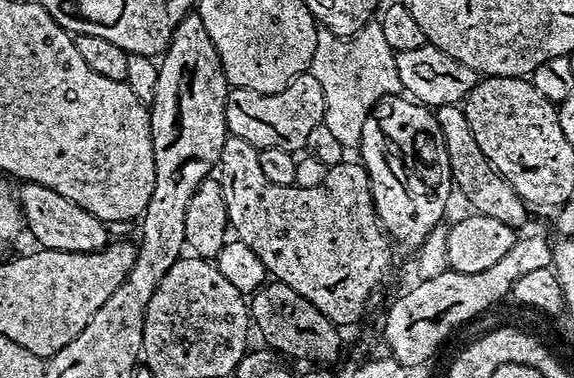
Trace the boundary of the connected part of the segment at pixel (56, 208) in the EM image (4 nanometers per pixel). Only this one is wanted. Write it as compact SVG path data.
M23 182L17 188L18 206L22 208L24 227L27 232L34 234L34 239L39 248L47 251L75 251L88 253L98 251L108 242L107 224L103 223L88 209L80 209L68 197L60 197L55 191L49 191L39 183Z

